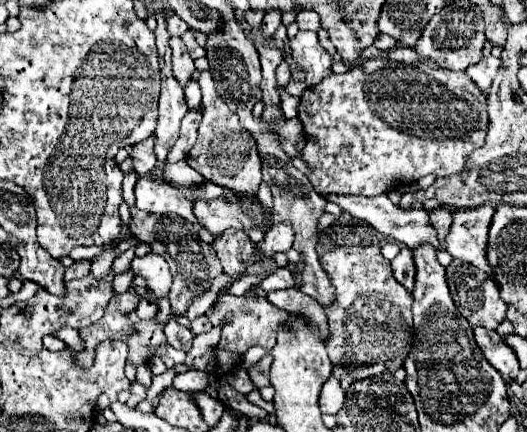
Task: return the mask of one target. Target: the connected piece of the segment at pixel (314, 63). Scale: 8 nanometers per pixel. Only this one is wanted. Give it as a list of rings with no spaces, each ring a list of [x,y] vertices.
[[[299,31],[293,39],[289,39],[291,55],[295,63],[307,71],[307,87],[315,87],[315,83],[323,81],[331,75],[331,55],[319,45],[317,33],[313,31]]]

